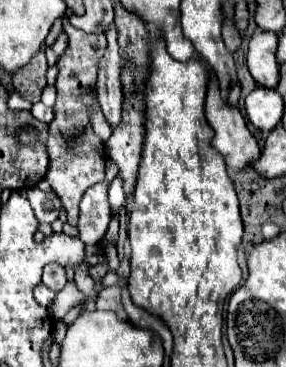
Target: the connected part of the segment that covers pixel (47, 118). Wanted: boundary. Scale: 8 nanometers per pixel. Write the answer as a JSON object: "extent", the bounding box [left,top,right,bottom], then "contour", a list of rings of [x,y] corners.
{"extent":[31,101,53,123],"contour":[[[41,101],[33,105],[31,113],[33,113],[33,117],[35,117],[35,119],[39,119],[39,121],[43,121],[43,123],[51,123],[51,121],[53,121],[53,109],[45,107]]]}

